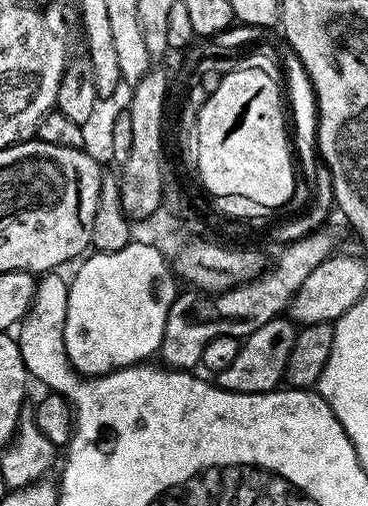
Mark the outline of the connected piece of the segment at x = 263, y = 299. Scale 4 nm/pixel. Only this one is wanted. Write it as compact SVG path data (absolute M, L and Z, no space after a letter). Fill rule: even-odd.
M326 230L311 231L298 240L287 243L281 249L278 261L267 267L261 276L248 284L239 284L221 294L207 294L201 290L182 290L168 310L168 322L164 326L164 338L160 349L161 363L167 368L194 370L201 365L204 346L217 336L250 336L264 322L279 319L289 309L296 290L304 286L304 278L320 266L335 251L334 240Z

